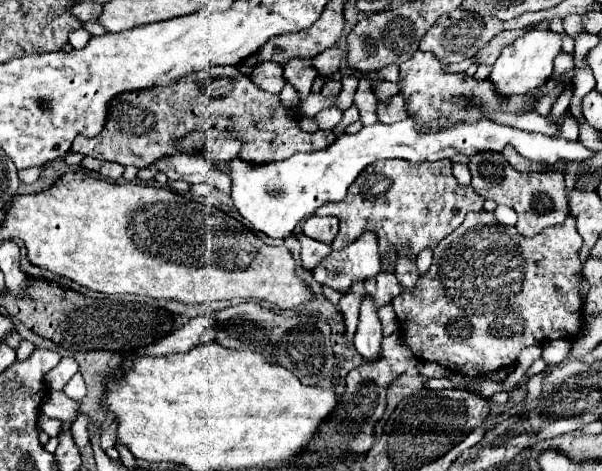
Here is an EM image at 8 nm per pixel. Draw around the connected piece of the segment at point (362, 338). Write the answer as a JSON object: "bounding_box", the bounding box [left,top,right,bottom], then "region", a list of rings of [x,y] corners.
{"bounding_box":[355,297,381,361],"region":[[[369,297],[361,301],[359,327],[355,333],[355,349],[363,357],[363,361],[377,361],[381,357],[381,323],[377,317],[377,309]]]}

